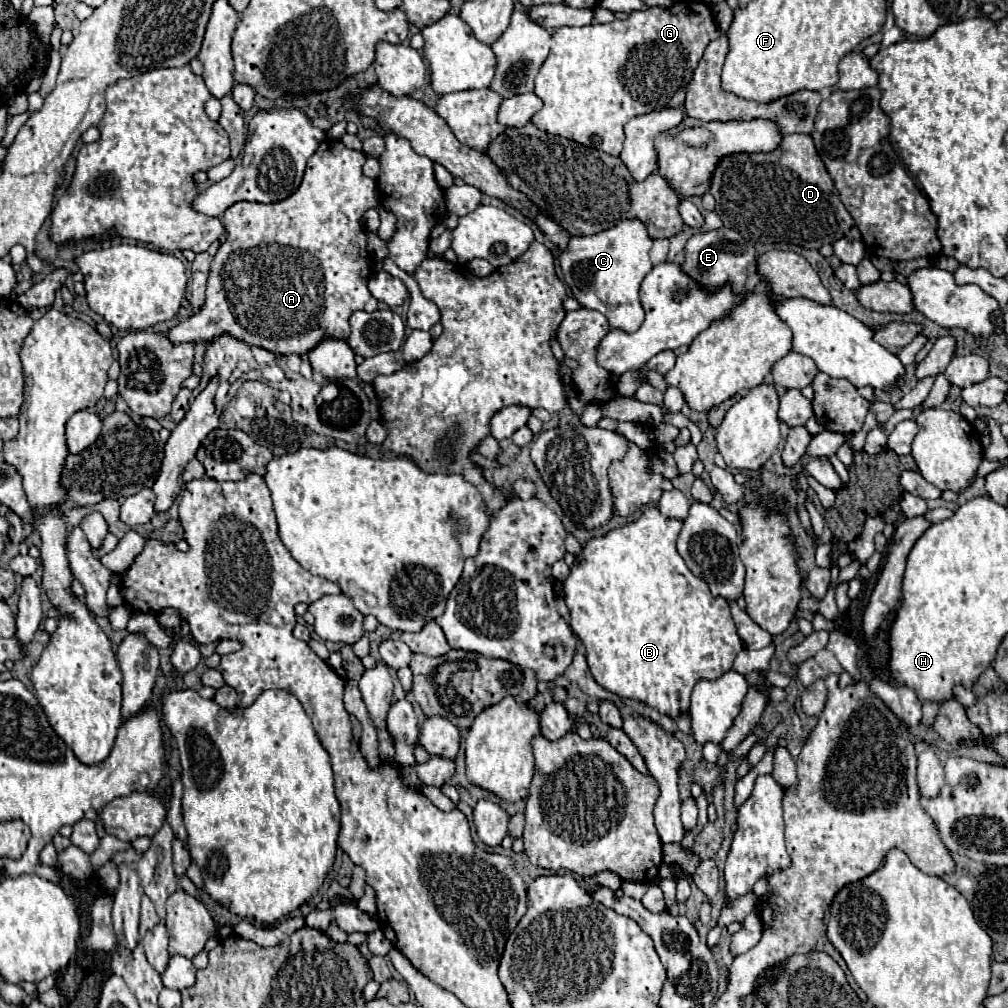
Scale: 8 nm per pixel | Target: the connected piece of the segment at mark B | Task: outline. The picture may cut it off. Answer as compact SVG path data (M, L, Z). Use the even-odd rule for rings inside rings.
M657 507L645 509L643 515L637 521L633 521L625 527L619 527L619 529L613 529L603 537L593 537L583 547L579 557L575 559L575 565L571 567L571 575L563 583L565 601L567 601L567 607L571 611L571 629L577 633L577 637L583 641L583 645L587 649L587 663L589 663L589 669L591 669L591 675L595 677L595 681L601 687L605 687L607 691L613 691L619 697L627 697L627 699L633 699L633 701L641 701L649 707L655 707L661 715L669 715L671 719L677 719L681 713L689 713L689 695L693 691L693 685L699 679L717 679L723 673L727 673L733 667L733 661L735 661L737 653L743 649L743 641L737 635L737 627L733 623L729 603L723 597L713 597L711 591L707 589L707 583L699 581L689 571L689 567L685 565L681 555L677 553L675 541L677 541L677 535L681 531L681 525L683 525L681 521L667 521L657 511Z

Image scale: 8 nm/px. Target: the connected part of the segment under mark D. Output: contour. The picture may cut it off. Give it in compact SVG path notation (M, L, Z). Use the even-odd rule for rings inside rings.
M785 135L779 149L771 153L737 153L725 157L713 173L709 193L717 201L715 213L721 217L723 225L737 231L751 243L791 243L805 249L821 249L821 245L835 243L845 237L855 225L839 199L833 179L827 173L811 135Z

